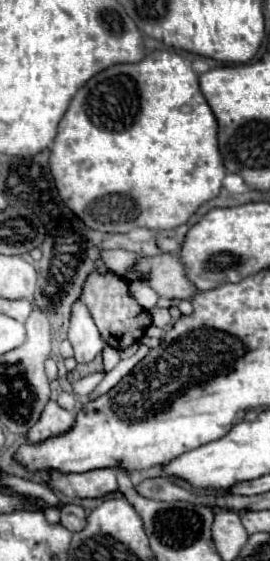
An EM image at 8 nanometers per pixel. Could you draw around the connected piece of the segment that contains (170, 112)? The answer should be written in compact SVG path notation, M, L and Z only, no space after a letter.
M152 51L148 53L142 61L138 63L120 63L120 65L112 65L104 71L100 71L98 75L94 75L72 99L66 115L62 117L62 121L58 123L58 135L54 139L54 147L50 151L50 173L54 177L58 195L62 197L62 201L68 205L68 209L72 213L76 213L90 229L102 231L102 233L128 233L136 227L146 227L146 229L176 229L180 225L184 225L192 213L196 213L196 209L214 199L220 193L222 187L222 179L226 175L226 169L222 165L222 157L218 153L218 139L216 139L216 131L218 131L218 123L214 113L210 111L206 99L200 93L198 87L198 76L206 71L220 66L223 63L210 58L191 54L187 51Z

